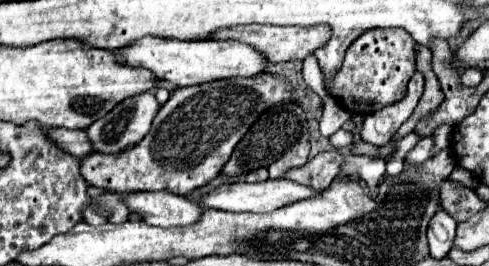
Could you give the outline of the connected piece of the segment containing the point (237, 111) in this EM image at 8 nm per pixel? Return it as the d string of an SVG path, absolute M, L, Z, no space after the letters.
M261 74L253 78L217 80L199 86L177 88L157 112L149 134L135 146L119 154L91 152L79 160L81 176L95 188L113 192L175 192L189 196L195 188L209 184L219 176L225 160L245 136L253 120L269 106L297 100L291 86L279 74Z

